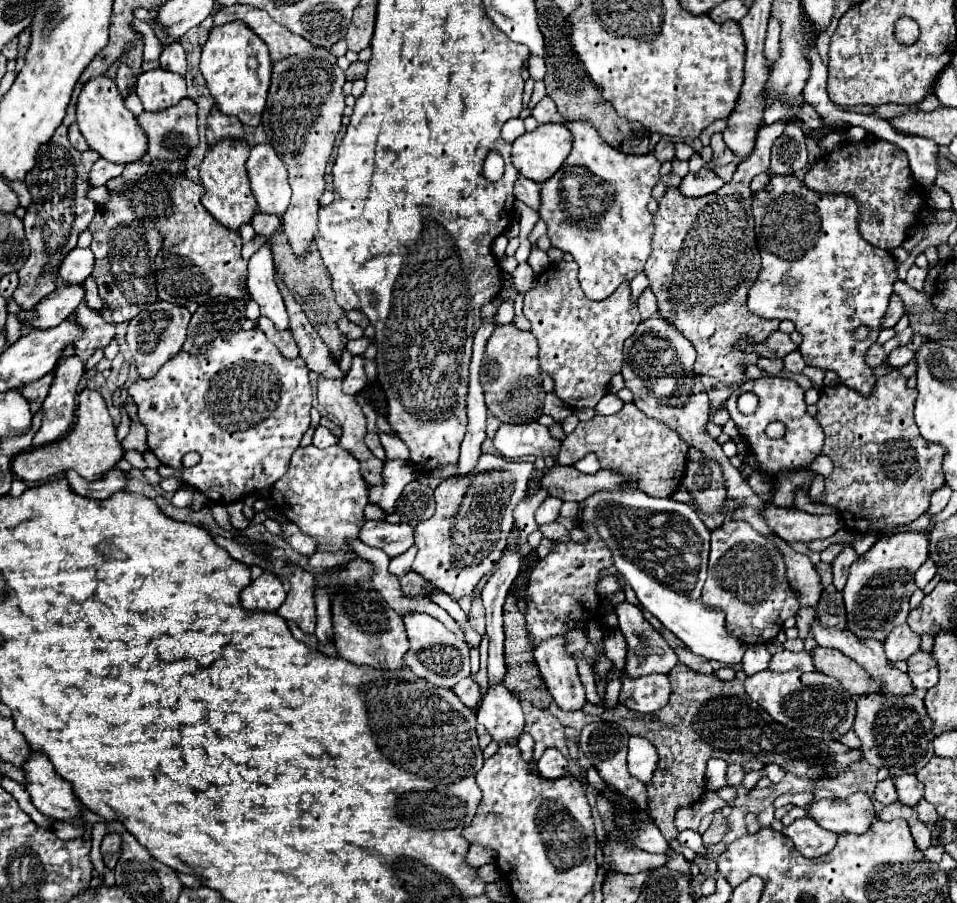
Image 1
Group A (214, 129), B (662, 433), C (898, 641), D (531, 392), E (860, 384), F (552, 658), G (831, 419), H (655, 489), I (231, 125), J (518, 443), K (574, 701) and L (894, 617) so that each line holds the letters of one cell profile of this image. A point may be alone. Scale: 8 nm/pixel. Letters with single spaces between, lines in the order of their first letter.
A I
B H
C
D
E
F K
G
J
L

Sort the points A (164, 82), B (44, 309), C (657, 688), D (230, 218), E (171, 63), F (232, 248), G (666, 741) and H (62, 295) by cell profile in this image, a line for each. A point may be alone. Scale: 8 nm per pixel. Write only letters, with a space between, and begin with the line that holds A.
A
B H
C
D
E
F
G

